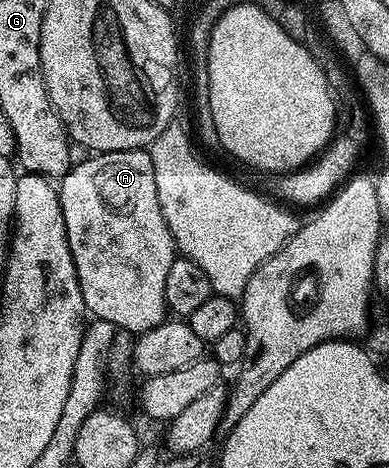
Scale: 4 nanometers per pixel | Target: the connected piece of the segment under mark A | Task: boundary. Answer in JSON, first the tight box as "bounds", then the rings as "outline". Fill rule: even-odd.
{"bounds":[58,148,178,334],"outline":[[[135,148],[125,152],[101,152],[89,155],[87,158],[89,160],[84,160],[81,164],[79,162],[73,163],[58,184],[62,218],[66,222],[66,238],[70,246],[70,254],[74,258],[74,270],[78,278],[78,286],[82,290],[82,302],[89,317],[110,322],[124,334],[141,334],[154,329],[164,322],[169,315],[166,306],[166,274],[170,274],[170,266],[178,258],[176,243],[172,241],[172,235],[166,226],[166,218],[162,214],[162,206],[158,202],[158,186],[154,182],[152,154],[151,151]]]}

